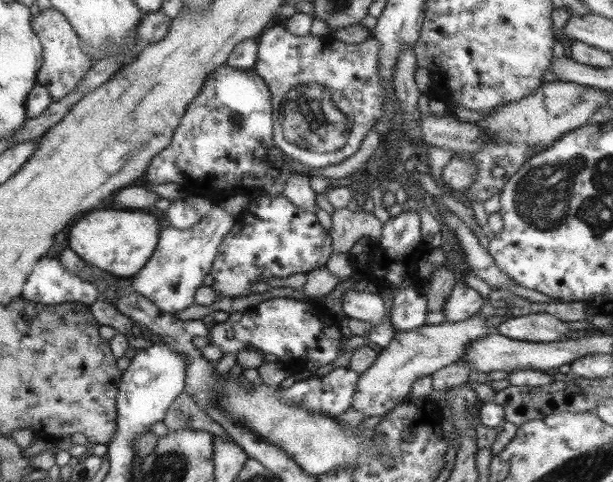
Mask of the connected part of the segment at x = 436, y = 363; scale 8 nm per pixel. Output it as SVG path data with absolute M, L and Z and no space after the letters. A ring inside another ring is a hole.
M493 306L474 314L466 321L444 321L436 325L426 324L410 331L394 331L389 344L377 353L370 368L358 377L349 409L360 412L364 418L380 419L385 416L388 411L404 401L411 386L419 378L431 377L438 369L458 361L470 342L493 333L494 329L484 325L488 314L503 314L503 311Z

